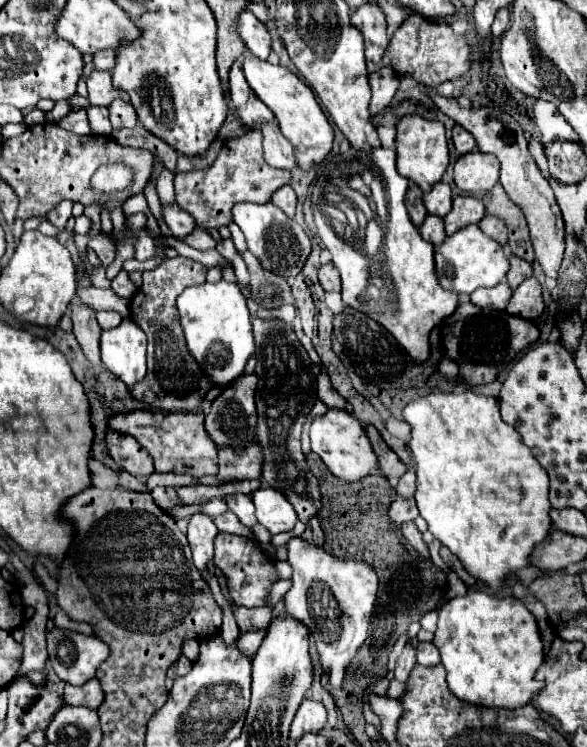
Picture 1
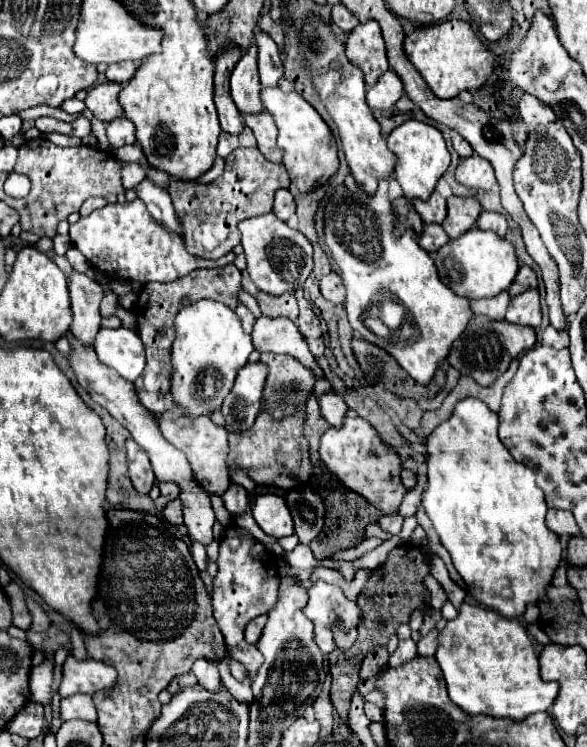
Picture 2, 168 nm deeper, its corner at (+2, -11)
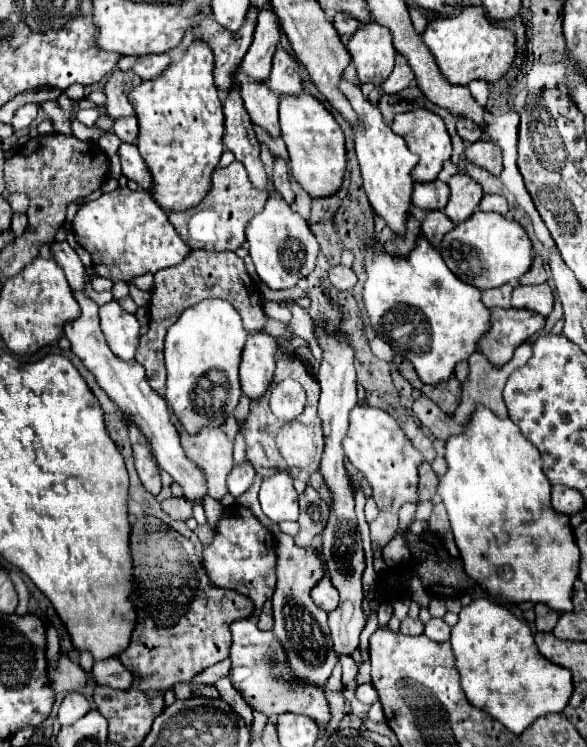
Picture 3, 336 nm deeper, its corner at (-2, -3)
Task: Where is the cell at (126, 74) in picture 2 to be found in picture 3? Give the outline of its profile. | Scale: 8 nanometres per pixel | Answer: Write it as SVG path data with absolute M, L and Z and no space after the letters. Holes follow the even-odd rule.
M166 53L162 55L144 55L144 57L138 57L132 71L140 77L140 79L152 79L152 77L158 77L166 67L170 65L170 57Z

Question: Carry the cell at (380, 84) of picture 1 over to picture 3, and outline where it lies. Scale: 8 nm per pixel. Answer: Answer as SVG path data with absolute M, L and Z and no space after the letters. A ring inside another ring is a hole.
M396 55L396 65L394 65L394 71L390 73L390 77L382 83L382 91L392 95L392 93L400 93L404 91L414 79L414 71L410 69L408 61L402 57L402 55Z

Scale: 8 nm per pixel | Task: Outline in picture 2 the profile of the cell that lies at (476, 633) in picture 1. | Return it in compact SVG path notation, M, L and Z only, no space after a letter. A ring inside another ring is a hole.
M464 603L458 617L440 631L438 641L436 661L444 673L450 699L462 711L520 721L532 713L548 711L556 701L558 683L542 681L538 655L518 619L506 619L492 609Z

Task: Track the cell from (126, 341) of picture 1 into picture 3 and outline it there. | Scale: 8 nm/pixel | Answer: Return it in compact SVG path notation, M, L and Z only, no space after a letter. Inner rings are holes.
M116 301L100 307L102 333L108 347L122 361L132 361L140 345L140 323L132 313L120 309Z

